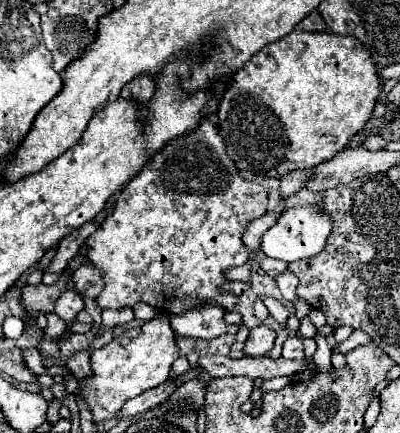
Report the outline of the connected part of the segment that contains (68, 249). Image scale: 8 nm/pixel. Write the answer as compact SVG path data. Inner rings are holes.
M87 222L81 228L73 230L69 236L65 236L59 242L59 250L57 250L57 254L55 254L55 258L53 258L53 262L51 262L47 272L61 272L65 268L65 264L81 250L81 246L93 234L93 230L97 230L97 226L93 222Z

